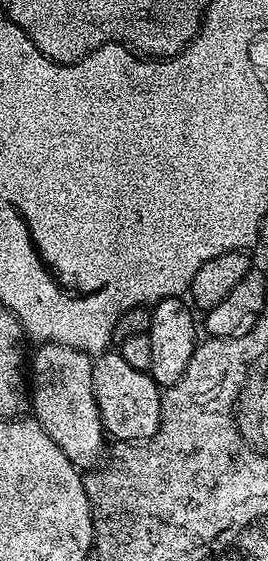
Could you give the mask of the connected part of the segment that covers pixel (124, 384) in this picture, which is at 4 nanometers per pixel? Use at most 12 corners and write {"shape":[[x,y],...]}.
{"shape":[[95,356],[94,397],[105,432],[143,441],[160,424],[161,388],[122,361]]}

